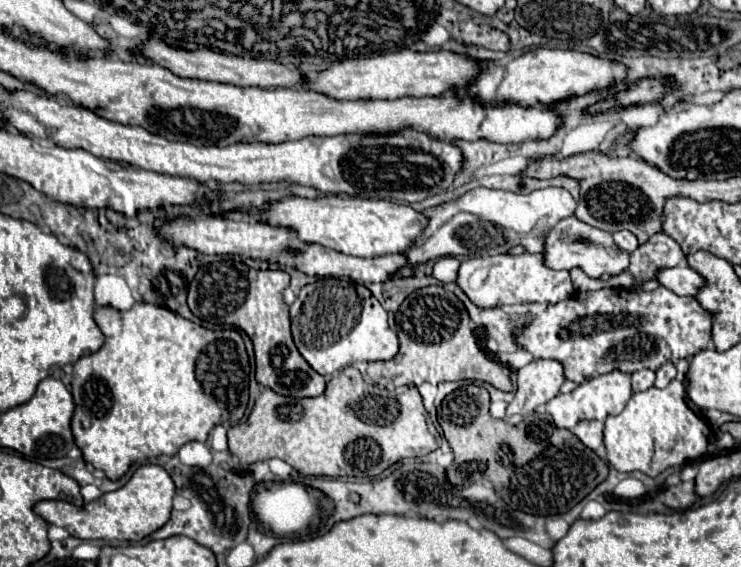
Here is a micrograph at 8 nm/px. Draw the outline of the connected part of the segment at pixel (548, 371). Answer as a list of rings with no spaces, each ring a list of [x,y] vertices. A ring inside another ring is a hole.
[[[557,360],[529,362],[517,372],[517,392],[507,414],[531,414],[539,404],[547,404],[557,396],[563,382],[563,368]]]

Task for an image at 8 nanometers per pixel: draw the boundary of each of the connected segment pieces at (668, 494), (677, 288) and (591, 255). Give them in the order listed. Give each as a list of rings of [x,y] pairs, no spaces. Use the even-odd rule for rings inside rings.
[[[693,480],[689,482],[679,482],[677,486],[671,486],[665,490],[665,504],[671,508],[671,510],[685,510],[685,508],[691,508],[697,500],[697,494],[695,494],[695,484]]]
[[[685,262],[675,268],[661,270],[657,274],[657,280],[661,282],[661,286],[673,290],[679,296],[697,296],[699,290],[705,286],[705,278]]]
[[[569,216],[559,224],[555,224],[549,236],[545,238],[545,264],[553,270],[571,270],[579,266],[591,278],[601,278],[601,274],[619,276],[629,266],[629,252],[621,250],[613,242],[613,236],[609,232],[593,228],[577,220],[575,216]]]

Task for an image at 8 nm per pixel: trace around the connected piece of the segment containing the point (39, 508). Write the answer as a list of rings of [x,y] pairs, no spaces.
[[[157,464],[139,466],[129,482],[119,490],[101,494],[97,500],[79,506],[73,506],[65,500],[41,500],[33,506],[45,522],[65,528],[71,536],[81,540],[119,540],[119,542],[137,542],[169,520],[171,500],[175,496],[175,484],[171,476]]]

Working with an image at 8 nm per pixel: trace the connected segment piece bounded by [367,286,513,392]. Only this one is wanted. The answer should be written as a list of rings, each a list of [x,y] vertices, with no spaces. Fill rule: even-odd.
[[[427,286],[411,292],[395,314],[395,332],[401,344],[397,356],[387,362],[369,362],[367,366],[367,376],[379,386],[419,386],[423,382],[439,384],[447,380],[483,380],[503,392],[513,390],[509,376],[503,372],[503,366],[489,360],[477,346],[463,302],[443,286]]]

